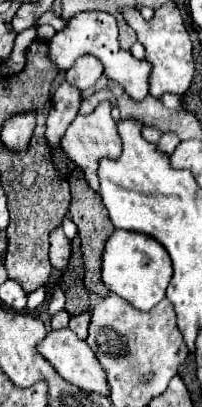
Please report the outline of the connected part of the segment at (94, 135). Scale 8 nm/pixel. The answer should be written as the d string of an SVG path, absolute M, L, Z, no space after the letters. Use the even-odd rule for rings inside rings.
M105 100L105 102L101 102L91 114L87 114L87 116L77 116L71 124L69 124L69 128L67 128L67 132L63 134L63 138L61 138L61 148L63 148L63 152L69 156L69 160L71 162L75 162L81 170L83 170L83 174L85 174L85 178L87 178L87 182L89 182L89 186L93 188L93 190L97 190L99 186L99 182L97 182L97 176L95 176L95 172L97 172L97 160L99 158L103 158L103 156L107 156L107 158L115 158L115 156L119 156L119 152L121 152L121 140L119 140L119 134L117 134L117 130L115 130L115 120L111 118L111 104Z

